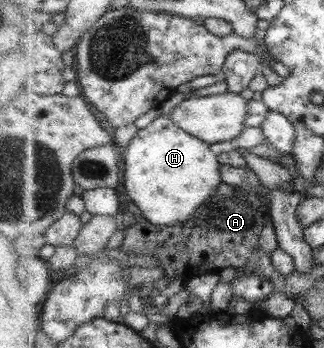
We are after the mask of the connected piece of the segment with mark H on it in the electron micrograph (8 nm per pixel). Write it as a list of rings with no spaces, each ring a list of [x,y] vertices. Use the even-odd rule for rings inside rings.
[[[168,114],[156,117],[147,127],[138,130],[125,148],[122,156],[124,186],[127,194],[140,208],[143,216],[152,224],[170,226],[176,222],[194,222],[198,212],[206,207],[218,186],[222,183],[222,172],[218,156],[210,150],[210,146],[196,135],[188,134],[180,126],[176,125]]]

